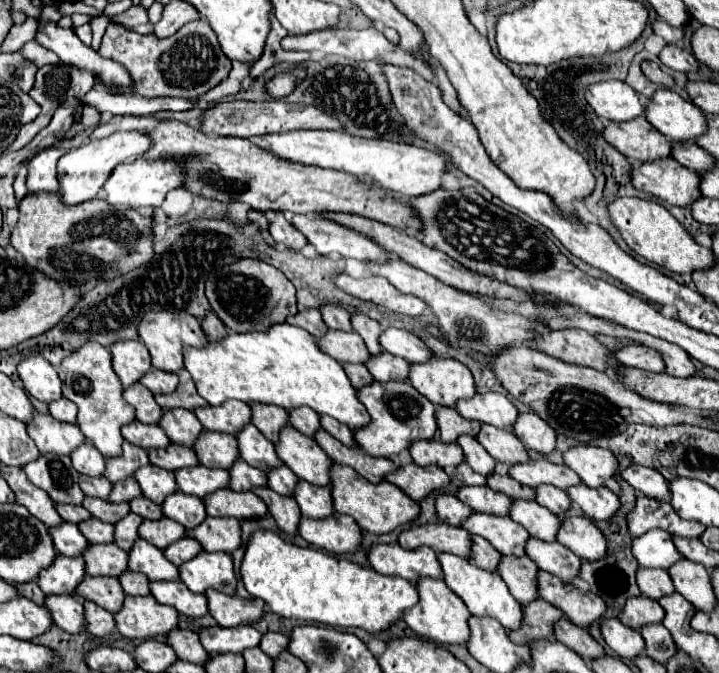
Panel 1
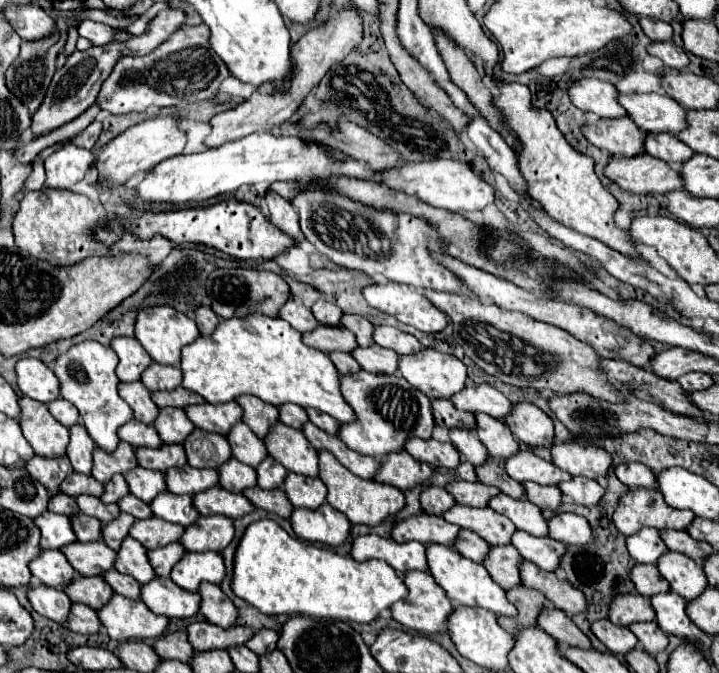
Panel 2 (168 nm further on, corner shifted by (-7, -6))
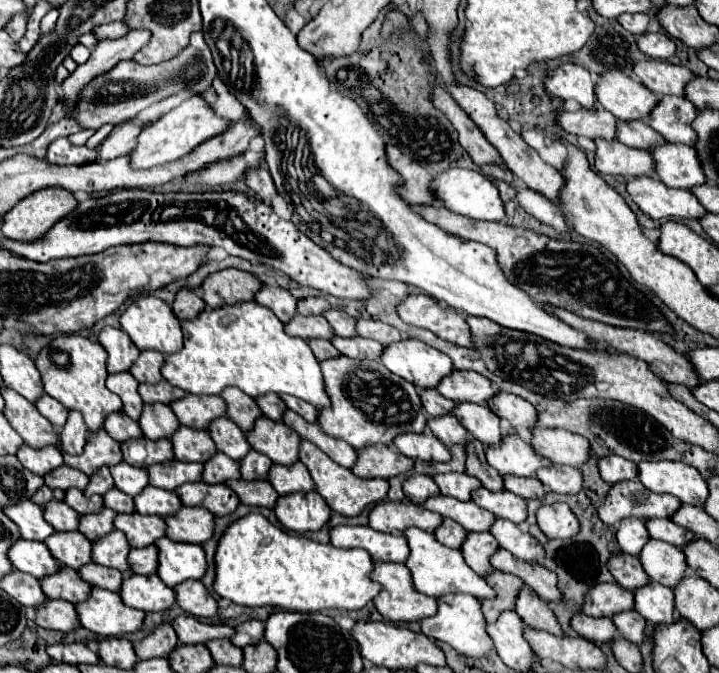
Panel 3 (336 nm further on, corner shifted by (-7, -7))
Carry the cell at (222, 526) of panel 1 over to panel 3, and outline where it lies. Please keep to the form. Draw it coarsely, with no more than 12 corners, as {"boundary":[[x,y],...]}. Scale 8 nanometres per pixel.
{"boundary":[[182,507],[166,517],[166,537],[202,545],[214,535],[214,515]]}

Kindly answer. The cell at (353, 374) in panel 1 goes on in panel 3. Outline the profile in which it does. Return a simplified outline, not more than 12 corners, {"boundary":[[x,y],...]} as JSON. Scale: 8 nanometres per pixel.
{"boundary":[[308,341],[320,361],[340,357],[330,341]]}

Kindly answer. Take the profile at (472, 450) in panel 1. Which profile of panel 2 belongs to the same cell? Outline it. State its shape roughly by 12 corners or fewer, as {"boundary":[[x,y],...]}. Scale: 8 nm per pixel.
{"boundary":[[452,428],[450,442],[474,466],[488,450],[468,428]]}

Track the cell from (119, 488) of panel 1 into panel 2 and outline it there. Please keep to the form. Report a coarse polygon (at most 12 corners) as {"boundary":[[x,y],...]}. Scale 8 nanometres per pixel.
{"boundary":[[112,476],[104,484],[100,500],[118,502],[126,496],[128,484],[124,476]]}

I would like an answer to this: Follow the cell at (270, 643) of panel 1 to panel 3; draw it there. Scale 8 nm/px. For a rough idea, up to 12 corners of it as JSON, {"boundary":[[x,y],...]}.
{"boundary":[[264,623],[238,625],[230,641],[244,649],[264,639]]}

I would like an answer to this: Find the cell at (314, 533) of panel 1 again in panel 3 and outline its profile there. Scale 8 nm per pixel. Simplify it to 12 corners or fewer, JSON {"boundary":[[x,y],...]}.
{"boundary":[[320,493],[276,501],[278,521],[294,531],[320,531],[330,507]]}

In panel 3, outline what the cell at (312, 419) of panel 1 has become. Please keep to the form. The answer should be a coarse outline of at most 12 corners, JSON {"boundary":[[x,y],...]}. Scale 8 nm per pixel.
{"boundary":[[278,395],[256,397],[266,417],[282,421],[288,409]]}

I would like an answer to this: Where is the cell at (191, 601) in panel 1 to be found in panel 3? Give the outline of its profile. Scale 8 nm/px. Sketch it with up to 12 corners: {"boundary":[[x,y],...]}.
{"boundary":[[156,573],[126,577],[120,597],[146,613],[176,603]]}

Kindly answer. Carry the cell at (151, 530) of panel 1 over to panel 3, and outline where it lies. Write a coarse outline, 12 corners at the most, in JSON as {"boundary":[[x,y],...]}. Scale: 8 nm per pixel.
{"boundary":[[124,513],[114,525],[132,547],[148,547],[166,535],[160,515]]}

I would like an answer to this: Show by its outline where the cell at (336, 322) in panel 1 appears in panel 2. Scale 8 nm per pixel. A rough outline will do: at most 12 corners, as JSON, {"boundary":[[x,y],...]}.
{"boundary":[[326,300],[312,306],[324,326],[340,326],[342,310]]}

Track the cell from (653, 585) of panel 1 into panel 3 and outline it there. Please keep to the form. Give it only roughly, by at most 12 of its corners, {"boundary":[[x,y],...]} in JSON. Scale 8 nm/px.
{"boundary":[[614,555],[608,569],[628,591],[650,583],[638,557]]}

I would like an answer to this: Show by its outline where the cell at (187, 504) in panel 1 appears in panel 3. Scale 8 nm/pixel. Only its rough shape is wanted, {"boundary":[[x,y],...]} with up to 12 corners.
{"boundary":[[148,485],[134,497],[142,515],[176,515],[176,493]]}

